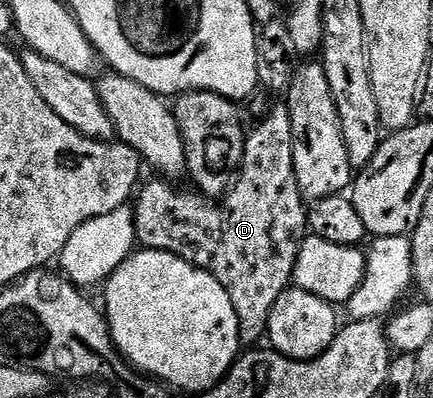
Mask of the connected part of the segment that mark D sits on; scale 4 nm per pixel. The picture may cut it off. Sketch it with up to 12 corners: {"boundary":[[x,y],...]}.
{"boundary":[[286,104],[246,134],[218,203],[152,179],[136,242],[229,291],[258,346],[308,206]]}

